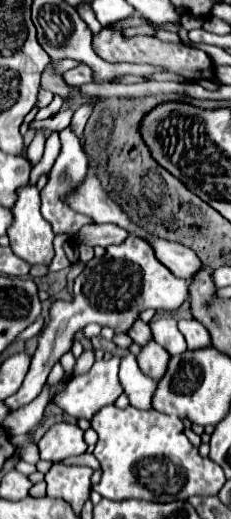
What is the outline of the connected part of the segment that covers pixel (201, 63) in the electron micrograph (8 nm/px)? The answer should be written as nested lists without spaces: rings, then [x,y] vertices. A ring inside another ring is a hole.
[[[103,27],[97,35],[93,35],[93,51],[111,63],[117,61],[127,61],[127,63],[153,63],[153,65],[161,65],[167,71],[179,73],[185,79],[211,79],[213,77],[213,63],[207,57],[207,53],[199,51],[199,49],[191,49],[183,43],[165,43],[159,41],[155,37],[147,37],[147,35],[137,35],[137,37],[123,37],[121,31],[113,31],[109,27]]]

